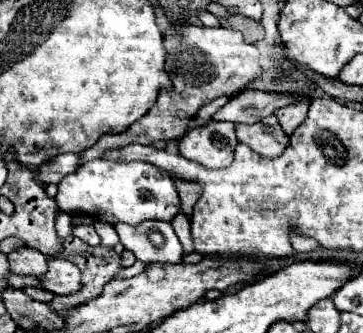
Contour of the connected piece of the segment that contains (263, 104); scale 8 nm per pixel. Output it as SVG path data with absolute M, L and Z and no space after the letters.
M245 90L239 96L231 98L215 116L213 120L229 120L229 122L243 122L253 124L265 116L271 116L275 108L289 104L289 98L281 94L267 94L259 90Z

